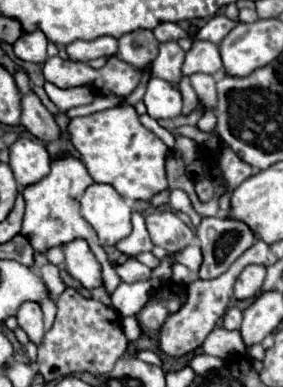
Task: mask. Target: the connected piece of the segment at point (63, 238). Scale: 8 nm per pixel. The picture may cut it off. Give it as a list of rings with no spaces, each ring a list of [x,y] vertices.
[[[64,152],[64,156],[60,156],[60,158],[54,158],[50,162],[50,174],[44,176],[42,180],[38,180],[36,184],[30,184],[22,190],[24,200],[26,200],[26,214],[24,214],[24,222],[22,222],[22,234],[30,240],[34,252],[46,252],[52,246],[66,244],[74,238],[84,238],[86,242],[90,242],[90,250],[94,252],[96,260],[102,266],[104,290],[108,292],[108,296],[112,296],[112,292],[120,284],[120,278],[114,272],[104,248],[100,246],[100,242],[96,238],[96,232],[92,230],[92,226],[88,226],[88,222],[80,214],[80,198],[90,184],[94,184],[94,180],[88,174],[88,170],[86,170],[86,166],[80,158],[72,156],[70,152]]]

